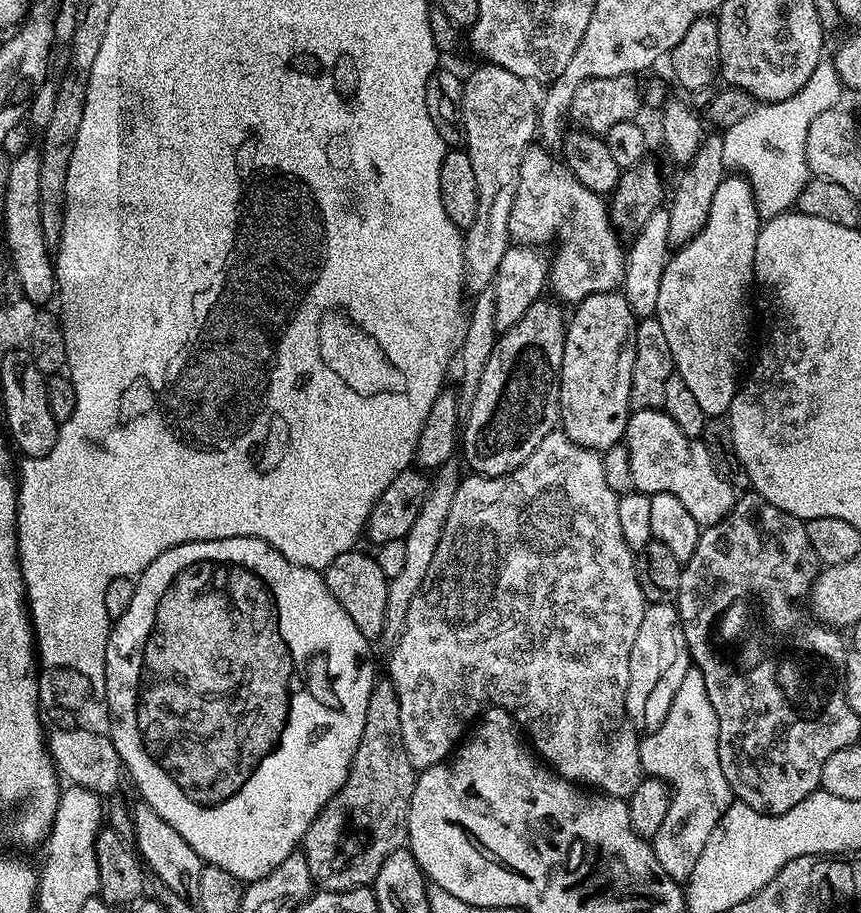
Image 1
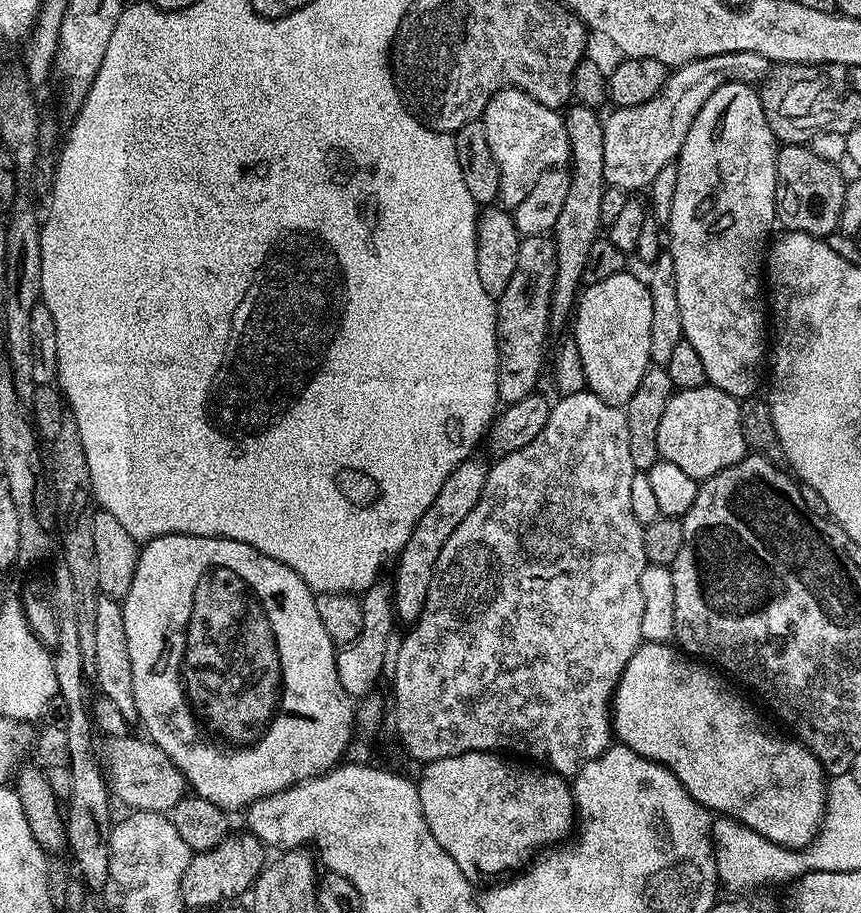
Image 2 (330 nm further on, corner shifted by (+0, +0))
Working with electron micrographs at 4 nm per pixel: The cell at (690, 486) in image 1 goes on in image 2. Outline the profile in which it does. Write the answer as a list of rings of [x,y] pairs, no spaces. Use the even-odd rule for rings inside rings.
[[[709,383],[700,388],[673,391],[670,402],[666,402],[666,411],[662,413],[662,422],[658,426],[658,450],[660,459],[674,462],[674,466],[679,466],[685,474],[690,474],[690,478],[698,482],[709,480],[714,474],[726,470],[726,466],[734,466],[749,451],[746,438],[742,434],[740,400],[713,388]]]

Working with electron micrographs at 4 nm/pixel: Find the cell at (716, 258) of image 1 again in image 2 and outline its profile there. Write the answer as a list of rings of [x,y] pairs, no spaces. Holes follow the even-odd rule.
[[[730,82],[718,86],[718,90],[706,98],[675,161],[678,186],[674,186],[674,202],[666,222],[666,252],[674,258],[678,310],[682,314],[684,339],[694,346],[702,358],[708,383],[737,398],[757,395],[760,371],[766,368],[766,341],[770,328],[764,325],[766,288],[762,277],[766,272],[766,249],[773,235],[772,227],[778,224],[777,151],[778,141],[766,122],[759,91],[751,84]]]

